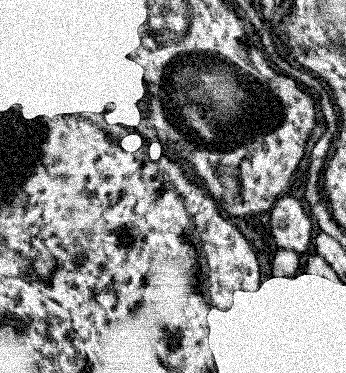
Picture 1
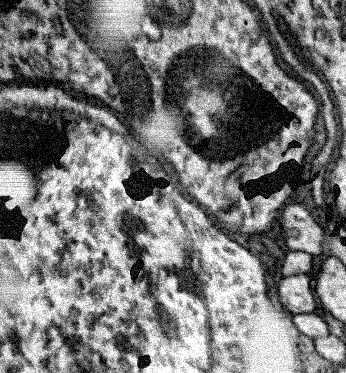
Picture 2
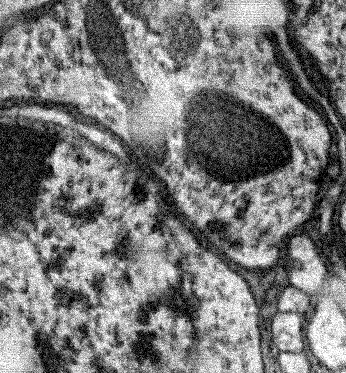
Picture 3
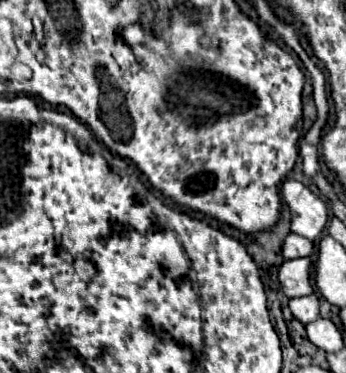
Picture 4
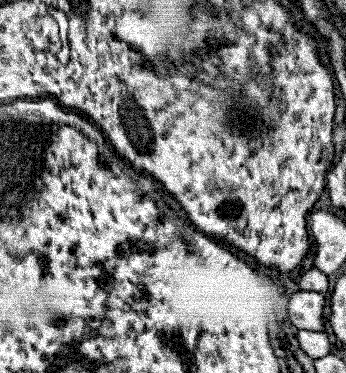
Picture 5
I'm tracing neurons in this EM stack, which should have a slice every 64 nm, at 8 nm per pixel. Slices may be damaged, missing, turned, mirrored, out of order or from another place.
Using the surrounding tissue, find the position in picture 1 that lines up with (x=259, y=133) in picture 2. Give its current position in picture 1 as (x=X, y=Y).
(x=264, y=124)

